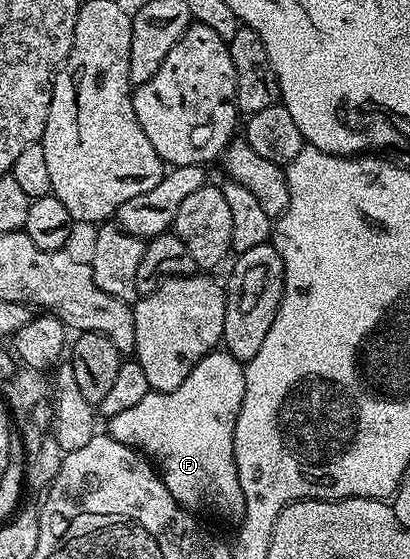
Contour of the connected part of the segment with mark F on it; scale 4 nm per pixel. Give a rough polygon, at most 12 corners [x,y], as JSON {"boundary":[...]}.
{"boundary":[[212,351],[108,416],[171,497],[240,520],[243,364]]}

